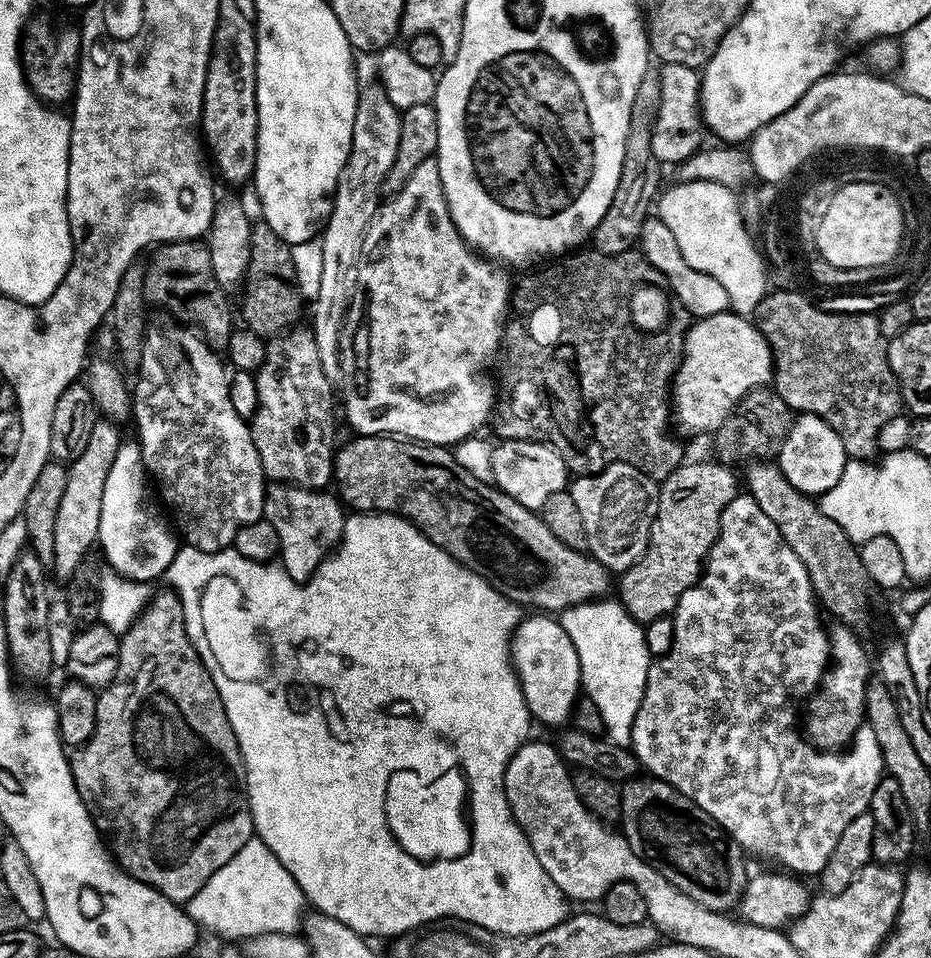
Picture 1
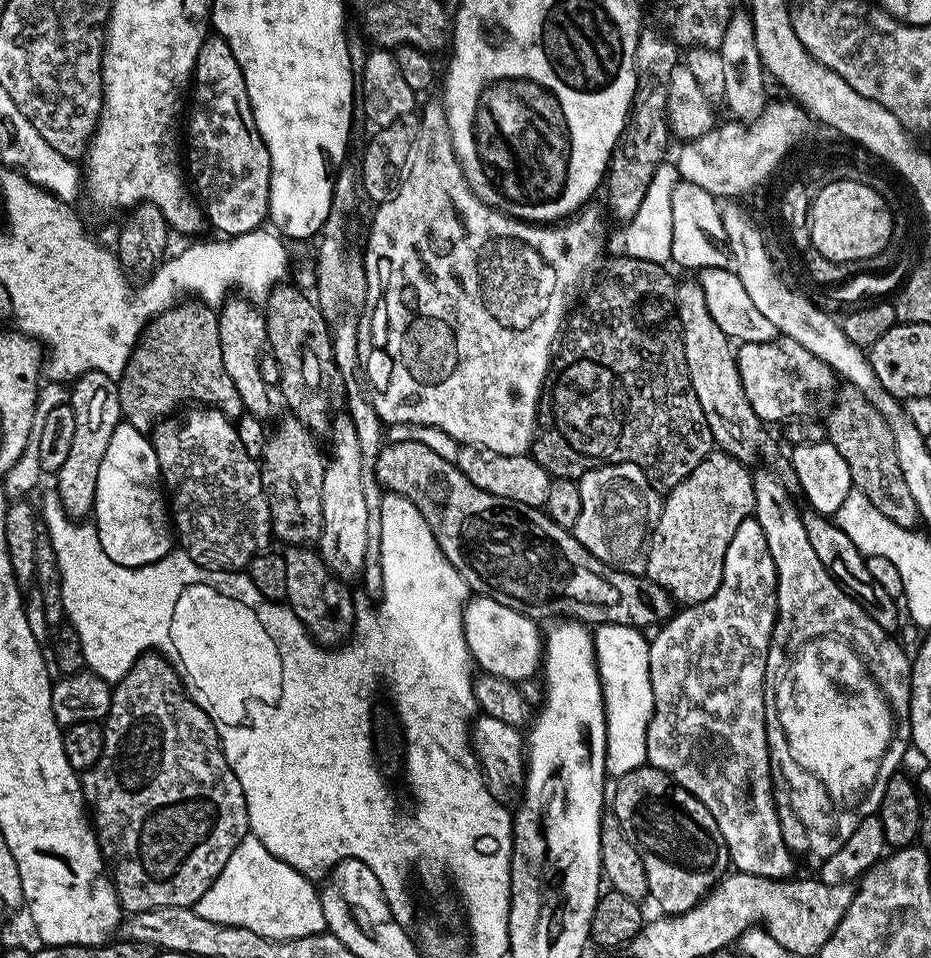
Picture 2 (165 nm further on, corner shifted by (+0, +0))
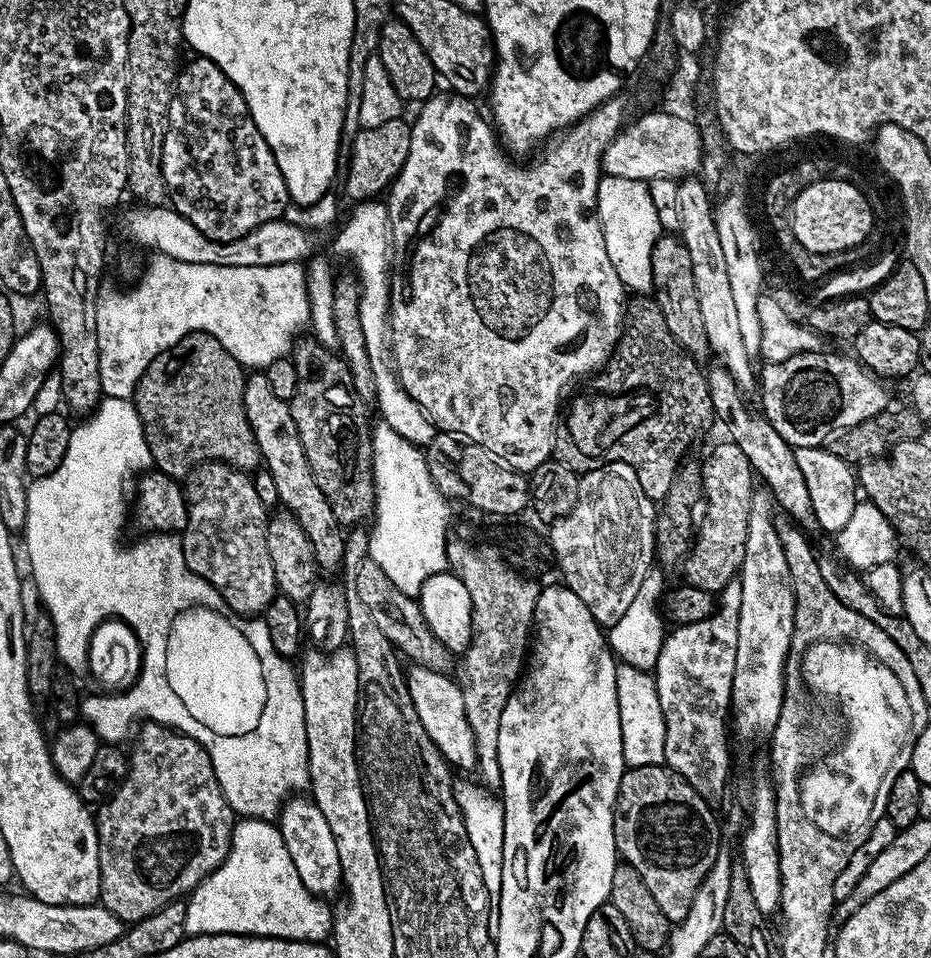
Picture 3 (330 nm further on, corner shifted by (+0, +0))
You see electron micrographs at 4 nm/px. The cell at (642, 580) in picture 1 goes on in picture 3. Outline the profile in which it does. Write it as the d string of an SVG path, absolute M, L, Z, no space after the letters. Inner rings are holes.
M731 442L720 444L702 464L704 517L699 517L691 549L682 565L683 579L707 592L718 594L739 573L746 554L746 530L750 522L750 502L754 473L746 454Z

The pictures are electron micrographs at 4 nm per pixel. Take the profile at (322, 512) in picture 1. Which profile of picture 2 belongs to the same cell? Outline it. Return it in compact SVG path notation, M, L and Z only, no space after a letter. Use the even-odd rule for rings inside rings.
M292 546L283 553L286 562L286 604L292 609L292 613L305 624L308 631L312 633L312 639L320 646L339 646L354 631L357 613L352 612L352 596L347 592L345 581L337 580L328 567L324 565L324 560L320 557L319 551L308 546Z

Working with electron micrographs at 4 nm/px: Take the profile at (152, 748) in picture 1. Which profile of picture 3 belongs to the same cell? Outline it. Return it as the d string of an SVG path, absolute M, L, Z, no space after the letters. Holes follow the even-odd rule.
M144 722L139 728L136 741L135 736L131 741L132 752L127 753L128 773L94 812L100 863L98 900L125 922L146 918L171 900L187 897L214 869L221 868L232 845L234 827L234 813L218 786L208 751L194 738L165 724Z

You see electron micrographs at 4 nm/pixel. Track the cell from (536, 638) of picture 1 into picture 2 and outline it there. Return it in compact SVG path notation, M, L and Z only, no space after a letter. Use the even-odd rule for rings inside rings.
M473 595L464 606L466 646L472 652L475 667L502 679L521 682L530 679L535 672L537 675L544 650L540 627L532 617L510 610L489 596Z

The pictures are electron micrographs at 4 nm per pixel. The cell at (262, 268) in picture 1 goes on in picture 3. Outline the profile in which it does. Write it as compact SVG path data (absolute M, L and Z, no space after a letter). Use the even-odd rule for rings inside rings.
M315 338L303 339L295 341L290 353L297 370L297 390L290 401L294 426L298 426L298 438L302 438L302 450L310 462L318 490L326 494L326 502L330 502L337 524L360 526L371 521L376 510L372 434L364 413L366 401L356 393L343 356L324 348Z

